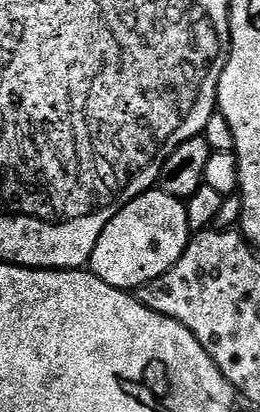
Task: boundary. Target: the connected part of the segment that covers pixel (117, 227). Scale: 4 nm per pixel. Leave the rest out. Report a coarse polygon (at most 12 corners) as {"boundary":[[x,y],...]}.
{"boundary":[[133,198],[101,230],[90,271],[138,290],[191,241],[187,205]]}

